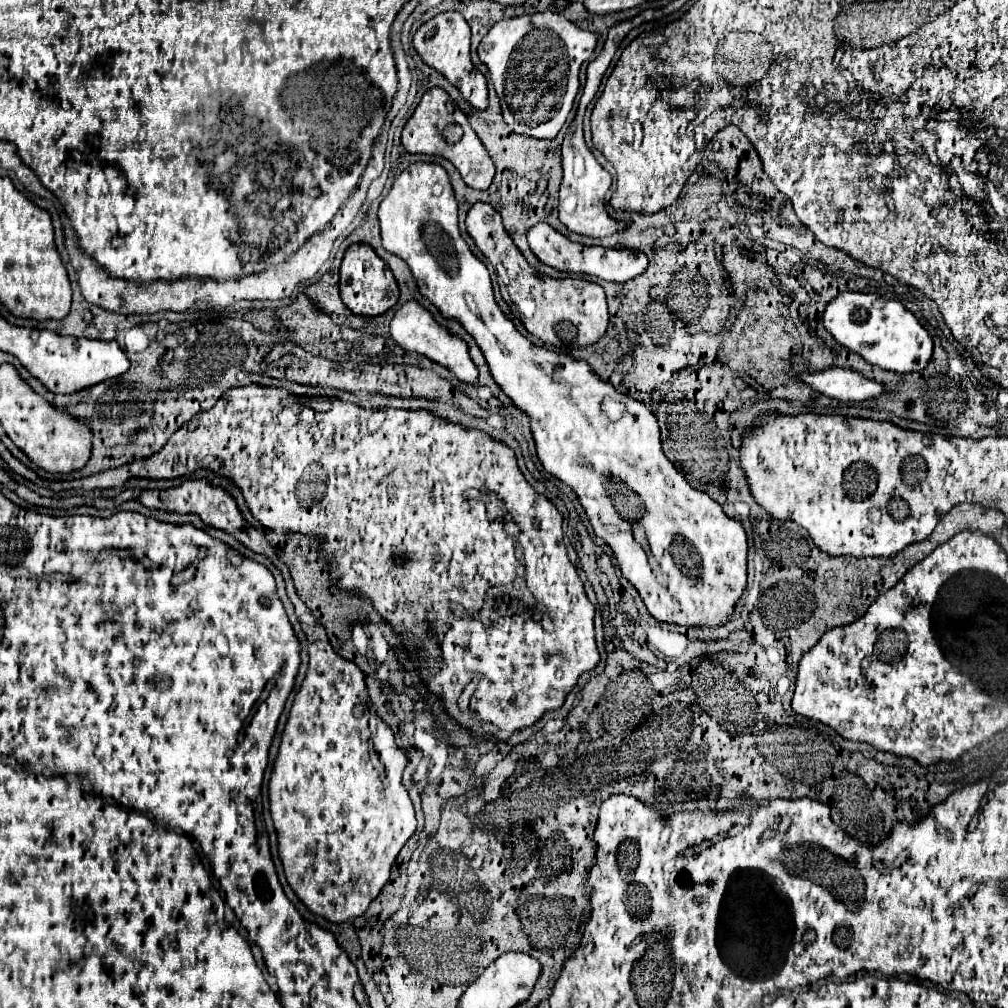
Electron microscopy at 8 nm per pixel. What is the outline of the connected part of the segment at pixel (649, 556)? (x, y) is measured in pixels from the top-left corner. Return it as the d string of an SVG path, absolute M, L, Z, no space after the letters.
M413 163L411 167L407 167L393 183L391 191L387 193L387 197L381 201L379 205L379 223L381 223L381 239L383 239L383 247L391 253L395 253L397 257L401 257L415 281L417 281L417 287L421 291L421 295L425 299L429 299L445 319L455 319L459 321L465 331L475 339L475 343L479 345L479 349L483 351L485 355L485 361L489 365L489 371L491 371L491 377L495 379L495 383L503 389L503 393L513 401L513 405L517 409L521 409L529 421L531 421L531 433L533 433L533 441L535 441L535 447L537 447L537 457L541 461L541 465L545 467L547 473L551 473L553 477L561 479L565 485L569 485L581 505L585 507L587 511L587 517L591 519L591 525L595 529L595 535L599 539L603 539L615 553L617 561L619 561L619 567L621 567L621 573L623 577L639 591L647 611L661 623L673 623L673 625L685 625L685 627L721 627L725 623L729 623L731 615L733 615L733 609L737 605L737 601L741 599L745 587L747 587L747 551L749 551L749 541L747 541L747 533L741 525L741 521L733 519L733 517L727 517L723 507L713 501L707 493L701 493L697 489L693 489L685 477L673 467L673 463L665 457L663 449L661 449L661 439L659 439L659 425L657 425L657 419L655 415L649 411L647 405L619 393L609 381L603 381L601 377L595 375L595 371L591 371L591 367L583 361L583 359L573 359L565 353L557 353L557 351L549 351L545 347L537 347L533 345L525 335L521 335L517 331L517 327L513 325L513 321L501 311L501 307L495 303L495 297L493 297L493 285L491 285L491 277L489 277L489 271L487 267L471 253L471 249L467 247L467 243L463 241L461 233L459 233L459 227L457 227L457 201L455 201L455 195L453 195L453 187L449 183L449 175L447 171L437 165L437 163Z

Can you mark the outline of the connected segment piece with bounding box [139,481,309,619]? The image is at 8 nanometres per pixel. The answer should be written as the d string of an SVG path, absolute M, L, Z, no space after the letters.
M189 481L189 483L185 483L183 487L179 487L179 489L177 489L177 495L173 495L173 493L171 493L171 489L169 489L169 491L141 491L139 501L141 501L145 507L153 507L153 495L159 495L159 509L163 509L161 505L165 505L165 501L167 501L167 503L169 503L169 509L165 509L165 511L195 513L195 515L199 515L199 519L201 519L205 525L215 527L215 529L221 529L221 531L225 531L225 533L229 533L229 535L237 537L237 539L239 539L247 549L251 549L251 551L255 551L255 553L267 555L267 557L273 561L273 565L281 571L281 575L283 575L283 579L285 579L285 583L287 583L287 595L289 595L291 603L295 605L295 613L297 613L297 617L301 619L303 615L307 615L307 613L309 613L307 605L305 605L305 603L297 597L297 593L295 593L293 579L291 579L291 575L289 575L287 565L279 559L279 555L277 555L275 547L273 547L269 541L265 541L265 537L263 537L257 529L253 529L253 527L243 519L241 511L237 509L235 499L233 499L229 493L225 493L221 487L213 487L213 485L209 485L207 481Z

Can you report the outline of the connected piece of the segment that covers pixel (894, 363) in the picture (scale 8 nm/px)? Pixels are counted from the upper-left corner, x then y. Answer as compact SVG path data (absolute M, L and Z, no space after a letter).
M845 291L839 293L825 309L825 329L839 345L859 353L865 361L895 373L911 373L927 367L933 355L933 339L917 317L899 301L881 303L877 295Z

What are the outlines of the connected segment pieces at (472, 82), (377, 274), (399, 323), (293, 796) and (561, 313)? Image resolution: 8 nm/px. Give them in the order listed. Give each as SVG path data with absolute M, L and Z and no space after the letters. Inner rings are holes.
M447 11L447 13L439 13L437 17L429 19L427 23L423 23L415 37L413 37L413 45L419 53L419 57L433 67L435 71L439 71L451 85L455 85L461 95L475 107L475 109L485 109L487 107L487 81L483 73L475 71L475 65L471 63L471 55L469 55L469 45L471 45L471 31L467 21L463 19L461 13L457 11Z
M355 243L345 251L341 263L341 297L343 297L343 303L355 315L365 315L365 317L381 315L397 303L399 287L393 279L393 273L385 265L385 261L381 257L377 257L373 247L365 245L365 243ZM347 281L349 281L349 285L347 285ZM385 289L391 289L393 297L387 297Z
M407 301L401 305L401 309L395 313L395 317L391 319L391 337L395 339L395 343L399 343L403 349L425 355L427 359L447 367L459 381L475 385L479 371L475 367L475 363L469 357L469 349L467 343L455 335L451 335L445 327L439 327L437 321L433 319L433 315L423 309L419 303L415 301Z
M315 623L305 629L309 643L309 671L295 695L283 731L269 783L269 805L279 837L279 857L285 875L289 875L291 889L313 913L341 923L359 917L381 893L383 885L389 881L389 871L397 855L417 829L417 819L411 799L401 785L407 763L405 753L397 749L391 727L375 715L361 669L339 657L331 647L325 629L317 627L319 625Z
M473 205L469 209L467 231L479 251L495 267L503 301L521 319L531 335L539 337L547 345L559 339L575 341L577 345L591 345L603 337L607 329L607 301L603 287L587 279L551 279L537 273L515 247L501 223L501 215L491 205Z

